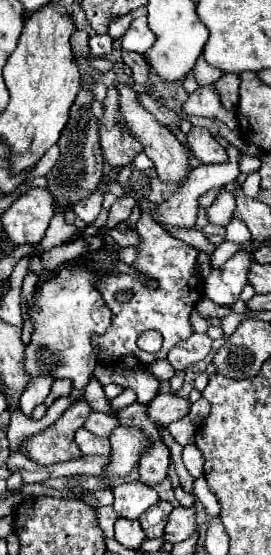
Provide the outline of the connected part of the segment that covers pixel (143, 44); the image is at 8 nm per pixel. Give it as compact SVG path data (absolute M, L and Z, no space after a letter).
M147 16L133 20L131 28L121 38L123 50L139 52L139 54L145 54L151 48L151 42L155 42L155 34L151 34L151 28L147 24Z

